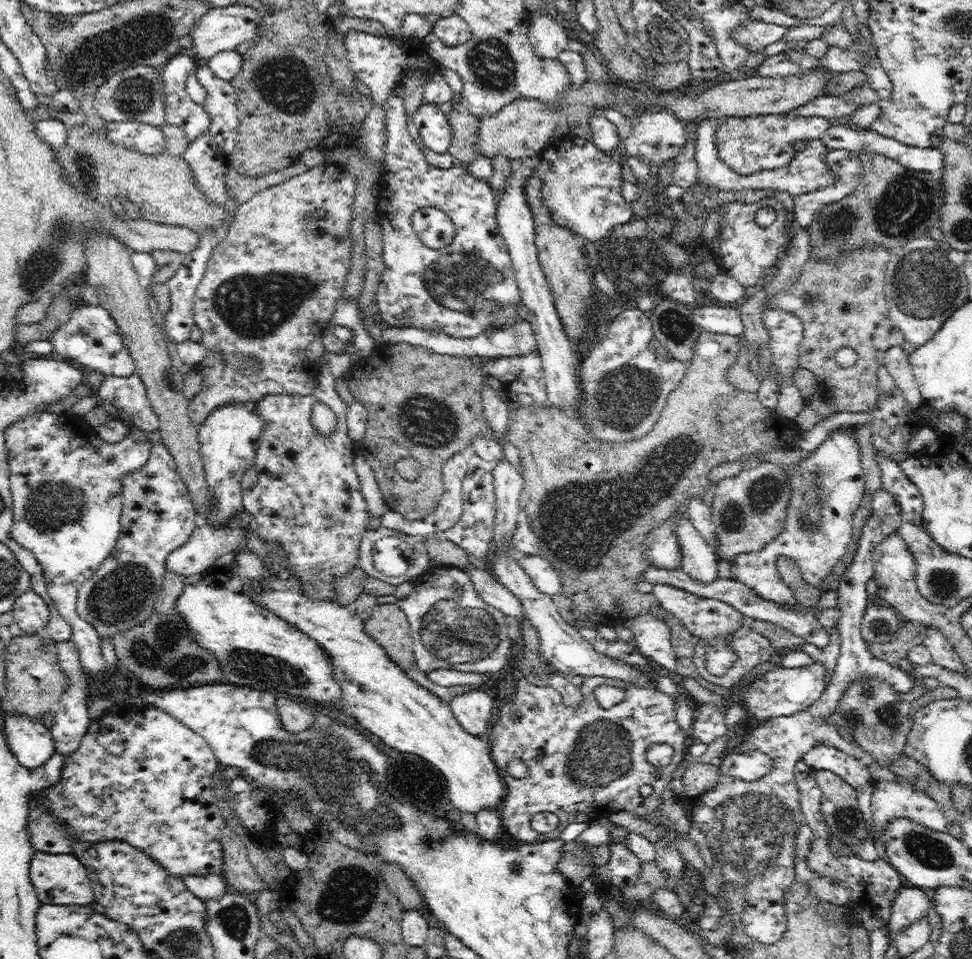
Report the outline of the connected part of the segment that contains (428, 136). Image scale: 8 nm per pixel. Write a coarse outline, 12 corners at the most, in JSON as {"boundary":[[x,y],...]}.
{"boundary":[[425,103],[412,116],[424,144],[449,150],[452,127],[438,105]]}

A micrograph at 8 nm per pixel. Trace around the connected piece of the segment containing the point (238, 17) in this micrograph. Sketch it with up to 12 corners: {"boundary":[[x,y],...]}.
{"boundary":[[212,7],[192,30],[200,62],[252,40],[256,9]]}

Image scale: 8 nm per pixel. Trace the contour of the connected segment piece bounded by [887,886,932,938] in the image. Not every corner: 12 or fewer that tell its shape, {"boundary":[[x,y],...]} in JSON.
{"boundary":[[903,887],[893,900],[889,938],[927,916],[931,892]]}

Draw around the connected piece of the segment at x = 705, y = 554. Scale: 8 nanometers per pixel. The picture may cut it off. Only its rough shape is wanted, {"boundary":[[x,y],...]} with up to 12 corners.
{"boundary":[[689,517],[673,518],[681,568],[710,584],[718,556]]}

